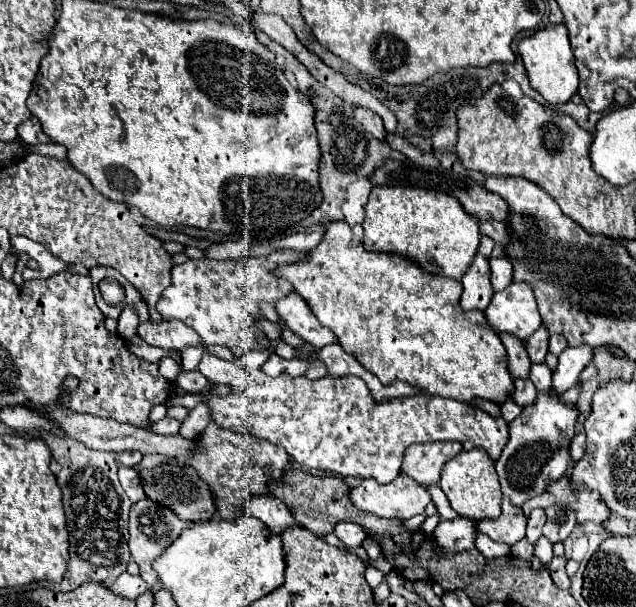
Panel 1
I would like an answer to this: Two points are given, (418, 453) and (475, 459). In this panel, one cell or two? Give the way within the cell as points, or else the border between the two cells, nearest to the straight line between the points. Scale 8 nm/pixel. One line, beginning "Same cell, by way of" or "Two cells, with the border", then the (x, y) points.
Two cells, with the border (438, 484), (440, 477), (442, 475), (443, 466), (449, 460), (451, 460), (451, 458), (457, 456), (459, 452), (464, 451)

